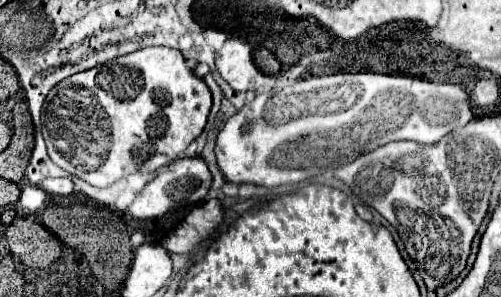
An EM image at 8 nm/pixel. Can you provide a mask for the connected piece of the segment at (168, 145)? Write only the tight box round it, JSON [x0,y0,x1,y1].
[43,46,211,188]

